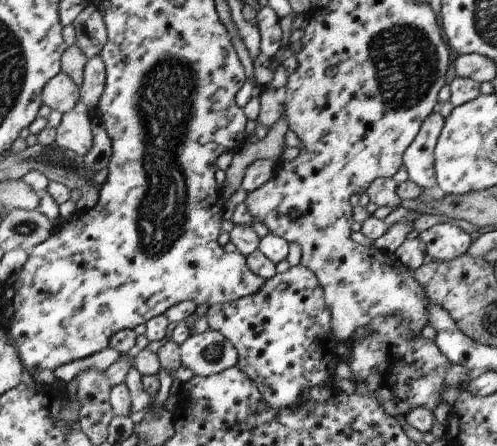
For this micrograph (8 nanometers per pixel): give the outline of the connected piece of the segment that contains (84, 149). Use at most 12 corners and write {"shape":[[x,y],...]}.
{"shape":[[84,108],[62,115],[55,128],[61,149],[84,156],[92,128]]}

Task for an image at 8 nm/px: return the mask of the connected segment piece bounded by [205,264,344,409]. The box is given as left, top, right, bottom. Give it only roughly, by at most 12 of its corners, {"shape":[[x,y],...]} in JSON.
{"shape":[[294,265],[210,305],[210,329],[275,409],[333,386],[344,346]]}

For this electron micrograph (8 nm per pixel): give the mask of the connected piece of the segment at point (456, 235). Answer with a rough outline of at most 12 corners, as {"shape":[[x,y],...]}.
{"shape":[[449,223],[421,232],[427,260],[449,261],[473,239]]}

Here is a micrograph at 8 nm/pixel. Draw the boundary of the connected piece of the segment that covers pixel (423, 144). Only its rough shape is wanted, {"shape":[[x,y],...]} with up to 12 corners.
{"shape":[[434,111],[403,154],[409,179],[437,183],[434,147],[445,118]]}

